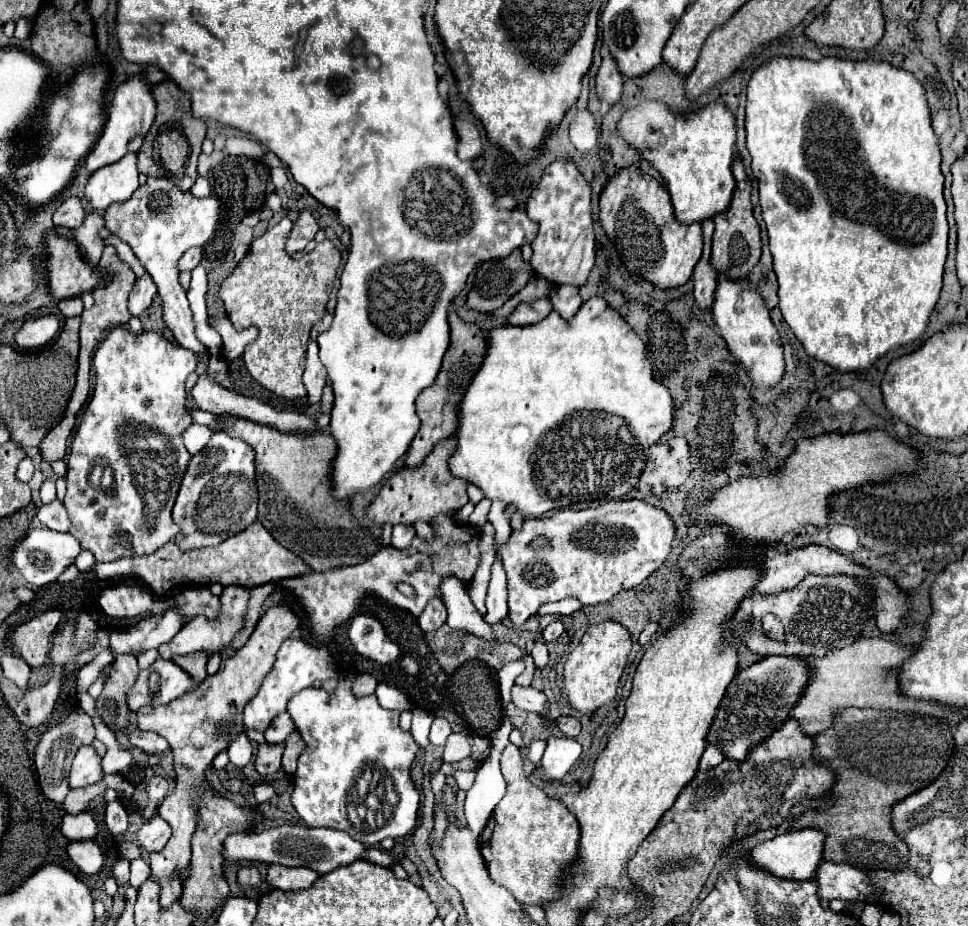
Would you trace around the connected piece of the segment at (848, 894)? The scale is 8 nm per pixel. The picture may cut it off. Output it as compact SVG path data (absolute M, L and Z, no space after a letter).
M822 862L816 868L814 880L818 884L818 898L822 902L832 900L856 900L860 896L870 896L872 886L864 870L852 868L850 864Z

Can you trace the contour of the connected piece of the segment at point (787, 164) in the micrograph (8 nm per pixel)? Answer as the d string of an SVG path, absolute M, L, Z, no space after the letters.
M774 58L760 66L746 90L746 138L752 156L752 172L758 180L762 218L770 236L770 252L774 256L774 272L778 276L780 310L804 346L806 354L832 366L838 372L862 372L874 366L888 352L918 342L934 312L940 290L948 246L948 222L944 202L944 176L940 172L940 148L930 126L930 110L922 84L904 70L886 62L846 62L838 58L820 58L818 62L802 58Z

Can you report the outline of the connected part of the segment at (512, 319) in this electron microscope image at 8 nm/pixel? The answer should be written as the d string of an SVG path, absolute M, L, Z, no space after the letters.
M548 298L530 302L530 304L520 302L514 308L514 312L508 316L508 324L512 324L512 326L530 326L534 322L544 320L550 314L550 310L552 310L552 304L550 304Z

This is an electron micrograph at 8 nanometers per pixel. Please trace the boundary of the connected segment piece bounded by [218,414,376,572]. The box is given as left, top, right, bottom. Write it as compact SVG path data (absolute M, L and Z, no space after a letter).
M232 414L220 416L218 424L220 424L220 432L226 432L232 438L244 440L256 452L254 464L256 464L256 484L260 494L258 520L270 530L276 542L280 542L284 548L298 554L314 572L326 572L338 566L354 566L364 562L368 556L376 552L374 538L370 538L368 532L360 530L358 524L352 520L348 512L348 502L334 500L328 492L330 458L334 458L334 438L328 432L314 432L314 434L280 432L274 426L266 426L262 422L254 422L254 420L232 416Z

